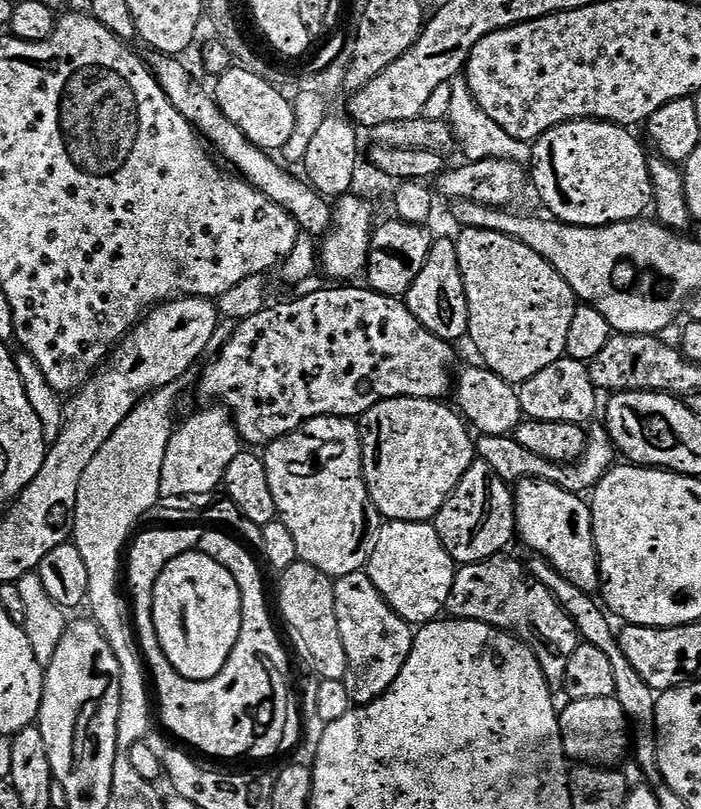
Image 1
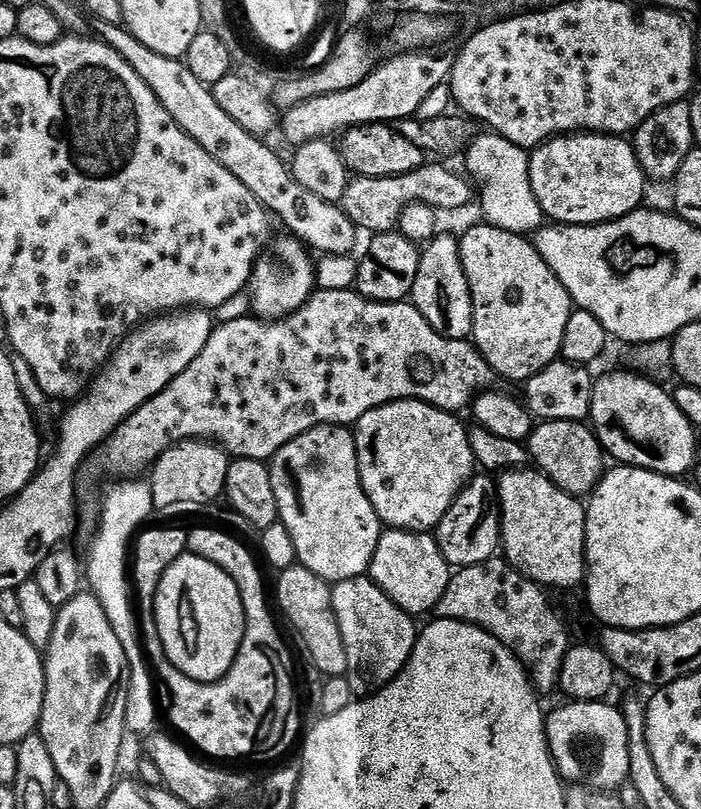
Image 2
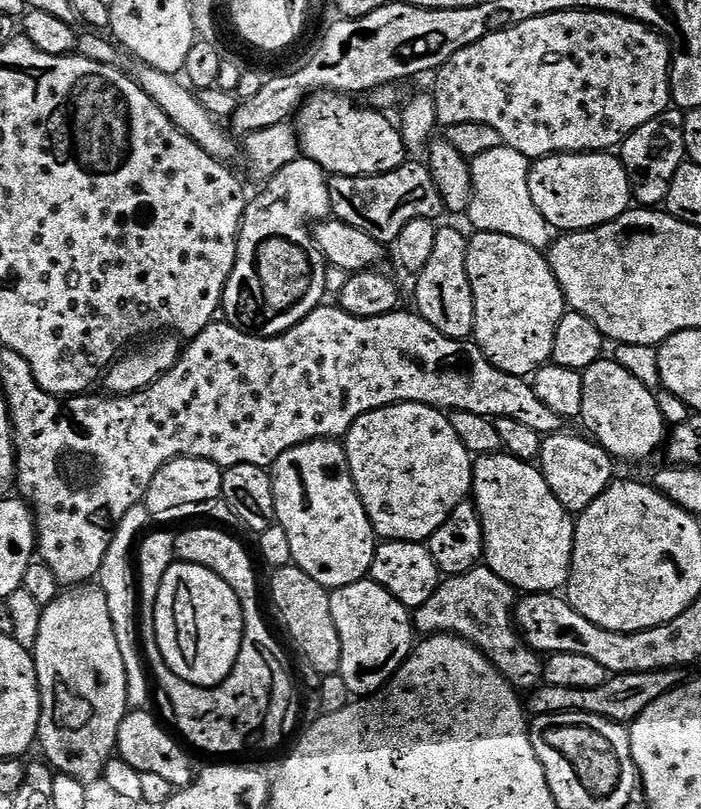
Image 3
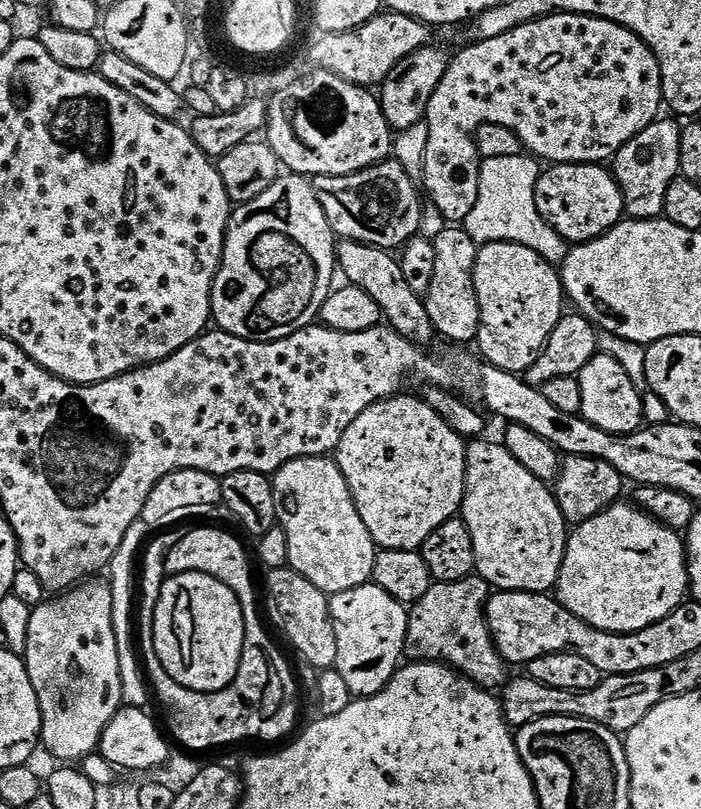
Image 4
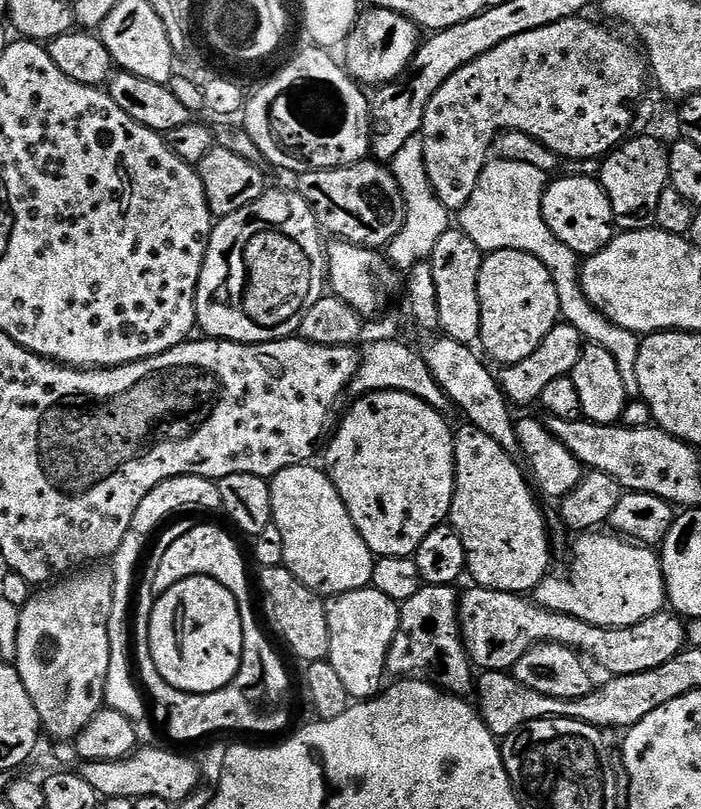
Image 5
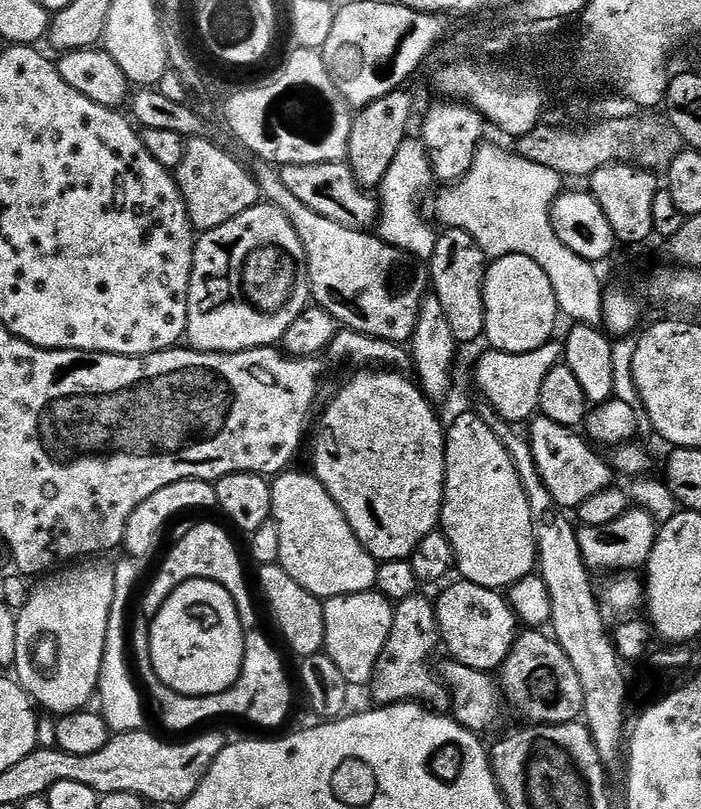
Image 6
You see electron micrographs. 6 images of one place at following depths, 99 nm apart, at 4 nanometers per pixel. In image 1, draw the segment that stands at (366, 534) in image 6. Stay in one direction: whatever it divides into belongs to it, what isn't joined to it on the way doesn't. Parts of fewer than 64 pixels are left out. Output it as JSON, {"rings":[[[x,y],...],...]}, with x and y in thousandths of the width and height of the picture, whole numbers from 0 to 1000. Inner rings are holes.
{"rings":[[[569,489],[539,497],[512,515],[519,595],[549,644],[598,648],[621,644],[659,586],[680,567],[669,525],[655,508],[636,501],[625,494]]]}

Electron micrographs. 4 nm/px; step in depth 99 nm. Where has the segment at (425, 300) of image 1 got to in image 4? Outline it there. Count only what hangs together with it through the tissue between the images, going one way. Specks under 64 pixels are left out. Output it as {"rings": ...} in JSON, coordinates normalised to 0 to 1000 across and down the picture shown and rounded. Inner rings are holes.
{"rings":[[[635,279],[631,289],[625,289],[621,295],[622,308],[625,309],[625,320],[619,328],[619,344],[613,349],[613,358],[608,367],[613,398],[621,403],[623,412],[629,417],[635,415],[639,420],[646,420],[646,426],[662,428],[666,420],[678,422],[685,413],[685,379],[682,368],[676,358],[676,324],[682,303],[676,294],[659,279]]]}

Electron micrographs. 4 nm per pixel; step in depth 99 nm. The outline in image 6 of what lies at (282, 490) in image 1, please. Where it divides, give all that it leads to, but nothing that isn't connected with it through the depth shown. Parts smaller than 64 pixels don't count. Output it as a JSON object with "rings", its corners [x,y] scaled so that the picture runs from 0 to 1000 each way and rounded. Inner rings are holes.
{"rings":[[[407,581],[387,595],[387,642],[397,650],[398,697],[431,729],[458,739],[532,731],[539,693],[511,670],[499,645],[459,596],[438,582],[417,582]]]}

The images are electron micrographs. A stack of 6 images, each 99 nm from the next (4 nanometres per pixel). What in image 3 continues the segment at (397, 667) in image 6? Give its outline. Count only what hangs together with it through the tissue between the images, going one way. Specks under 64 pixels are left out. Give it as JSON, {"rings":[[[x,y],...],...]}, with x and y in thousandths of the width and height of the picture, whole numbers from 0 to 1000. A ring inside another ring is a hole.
{"rings":[[[695,700],[672,702],[665,710],[629,716],[628,723],[591,756],[595,782],[612,786],[652,786],[678,799],[710,829],[729,843],[732,850],[753,858],[776,845],[776,816],[748,795],[733,765],[739,733],[716,718]]]}

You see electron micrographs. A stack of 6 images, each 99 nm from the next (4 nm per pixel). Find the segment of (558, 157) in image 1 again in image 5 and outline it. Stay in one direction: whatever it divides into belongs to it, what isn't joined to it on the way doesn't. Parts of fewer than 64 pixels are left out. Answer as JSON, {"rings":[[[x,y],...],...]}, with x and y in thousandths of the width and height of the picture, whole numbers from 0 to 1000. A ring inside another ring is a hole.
{"rings":[[[805,218],[780,229],[773,245],[773,265],[779,279],[795,292],[823,318],[837,319],[853,309],[863,307],[876,290],[876,268],[870,245],[864,245],[864,235],[857,230],[854,221],[839,218]]]}

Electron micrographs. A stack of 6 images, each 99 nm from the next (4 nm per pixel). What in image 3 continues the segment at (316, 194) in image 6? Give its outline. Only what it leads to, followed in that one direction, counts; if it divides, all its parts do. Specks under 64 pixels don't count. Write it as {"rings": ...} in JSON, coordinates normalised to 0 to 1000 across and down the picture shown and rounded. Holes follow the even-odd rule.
{"rings":[[[588,200],[575,208],[563,208],[538,218],[474,218],[468,224],[472,266],[478,271],[528,289],[541,302],[558,304],[568,289],[592,272],[626,273],[635,266],[631,240],[615,218],[615,210],[599,200]]]}

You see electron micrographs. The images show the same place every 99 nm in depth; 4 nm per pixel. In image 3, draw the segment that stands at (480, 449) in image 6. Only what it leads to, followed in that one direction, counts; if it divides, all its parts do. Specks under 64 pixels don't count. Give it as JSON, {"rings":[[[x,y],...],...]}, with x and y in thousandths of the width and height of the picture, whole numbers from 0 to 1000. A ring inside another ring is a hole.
{"rings":[[[718,556],[680,562],[673,576],[672,612],[688,645],[689,696],[699,705],[705,705],[705,710],[710,710],[716,718],[736,728],[738,733],[797,733],[809,723],[816,703],[822,645],[817,634],[809,633],[802,621],[790,616],[790,606],[779,601],[779,591],[769,577],[763,572],[740,569],[738,564],[728,564]]]}

